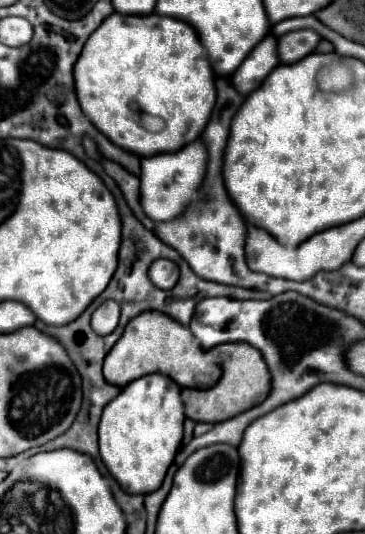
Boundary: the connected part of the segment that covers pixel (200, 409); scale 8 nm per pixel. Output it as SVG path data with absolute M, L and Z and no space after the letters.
M225 343L217 345L215 351L219 351L219 365L223 369L221 379L215 387L205 391L195 389L183 389L181 399L185 405L185 417L197 421L197 423L221 423L227 421L241 411L247 411L261 403L269 393L269 371L259 351L255 351L247 343Z

